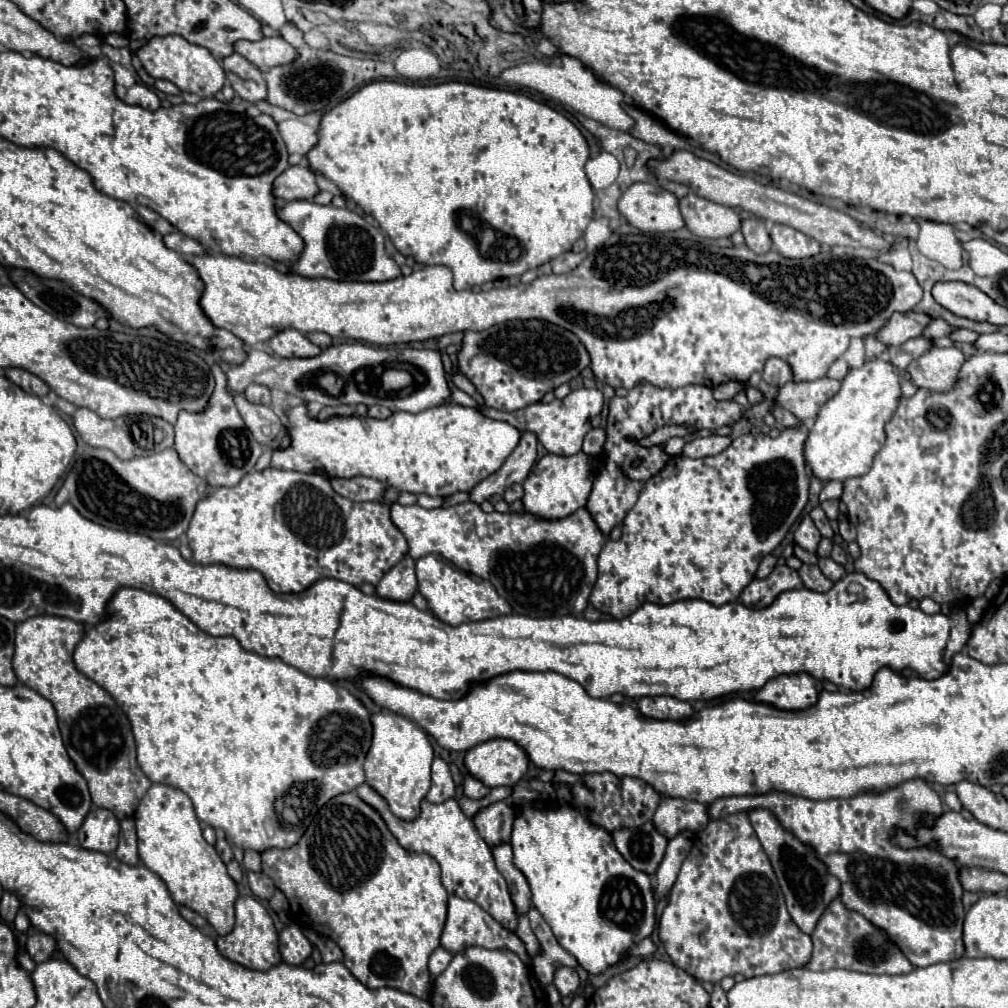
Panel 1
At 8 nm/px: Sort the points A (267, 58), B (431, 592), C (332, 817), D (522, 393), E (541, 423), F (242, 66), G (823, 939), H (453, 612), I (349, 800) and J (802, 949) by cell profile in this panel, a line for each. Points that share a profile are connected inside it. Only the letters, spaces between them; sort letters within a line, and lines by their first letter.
A
B H
C I
D
E
F
G
J

